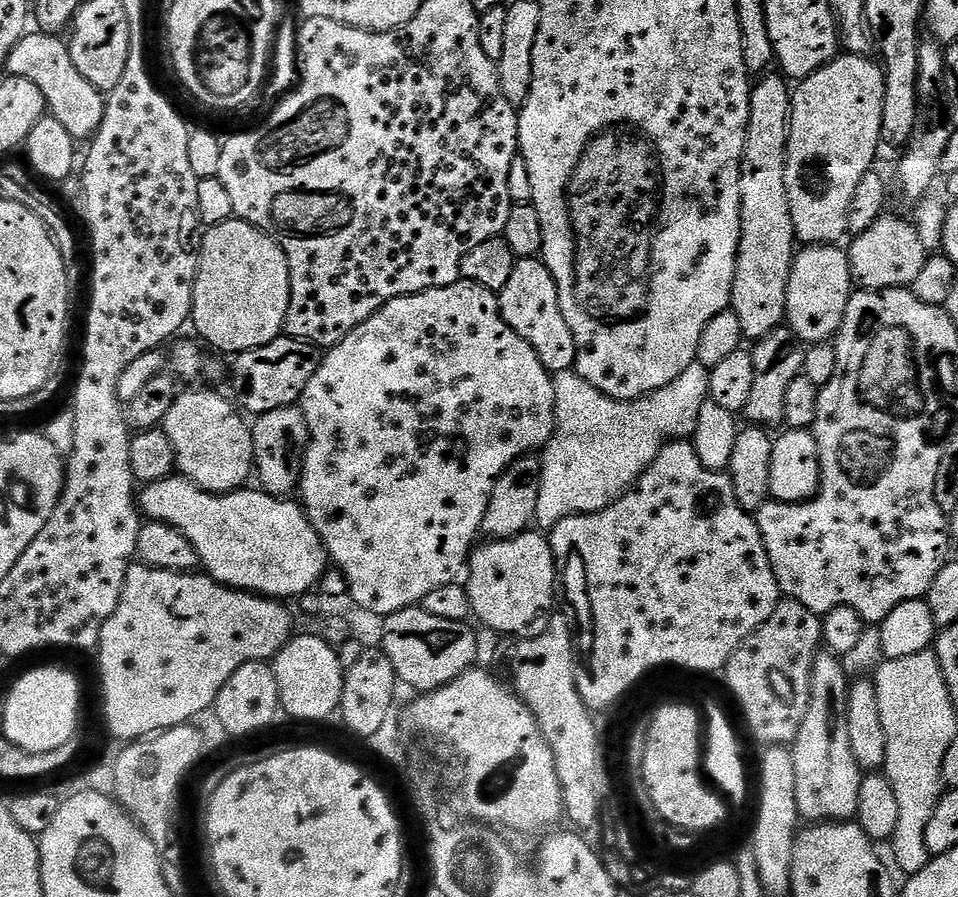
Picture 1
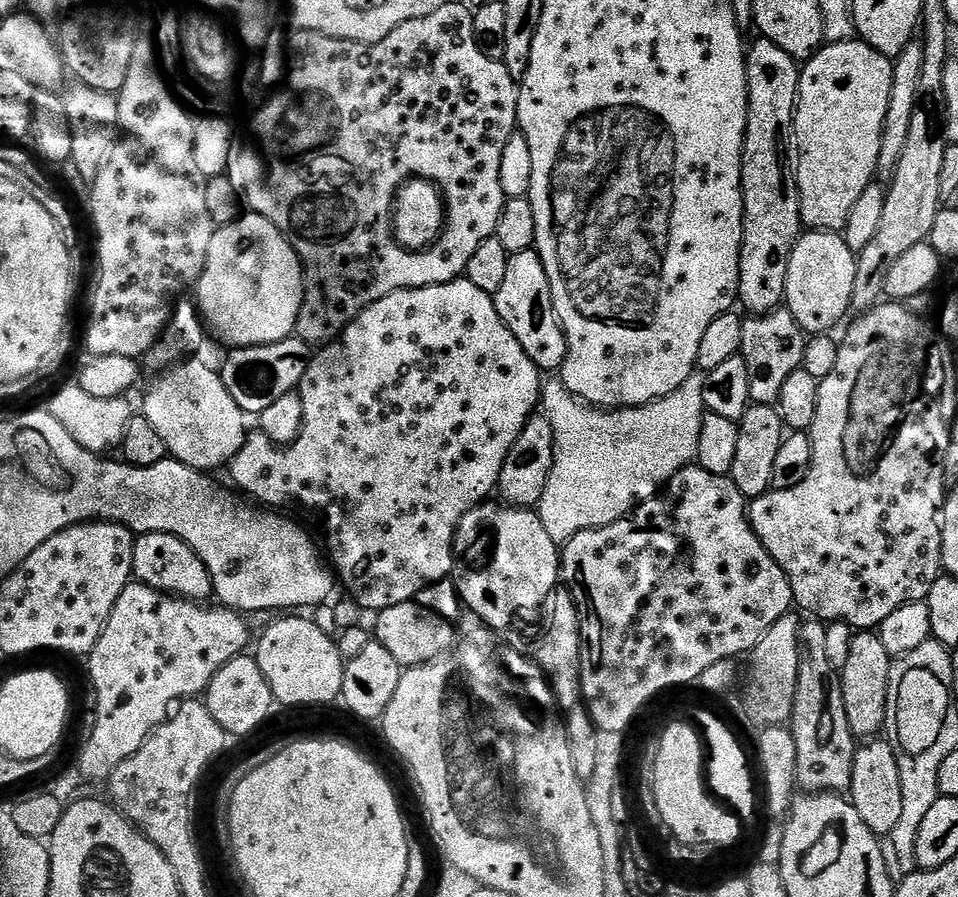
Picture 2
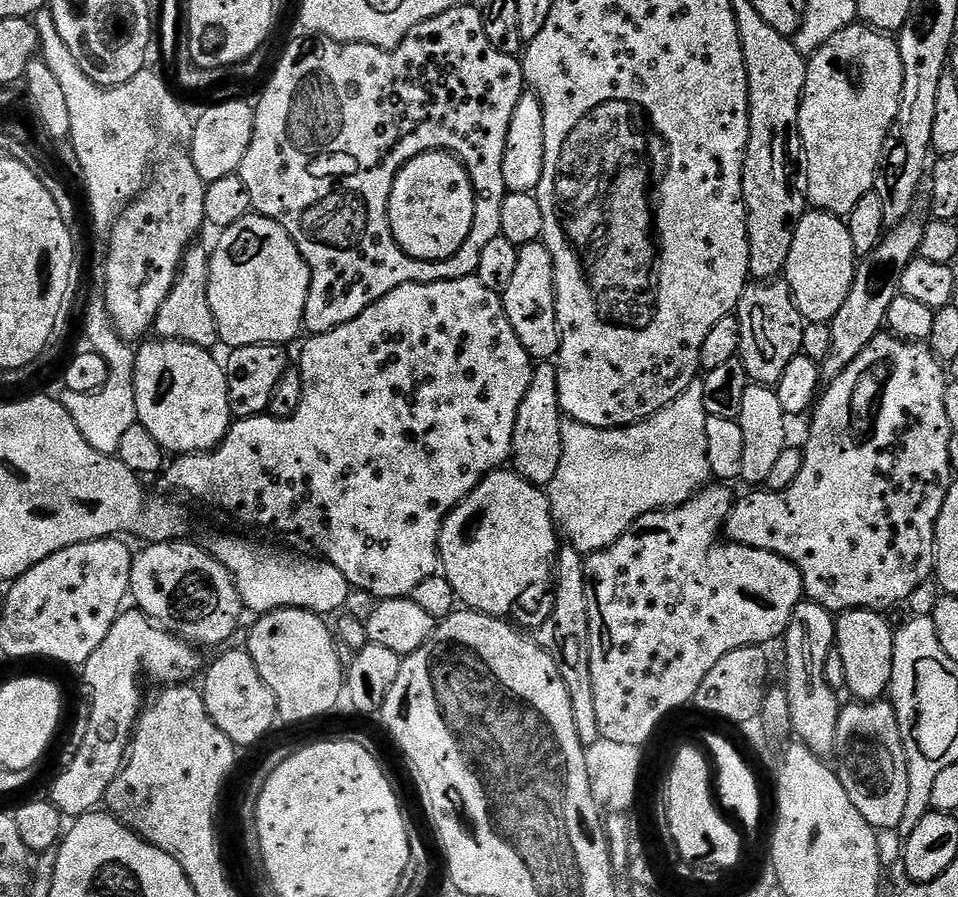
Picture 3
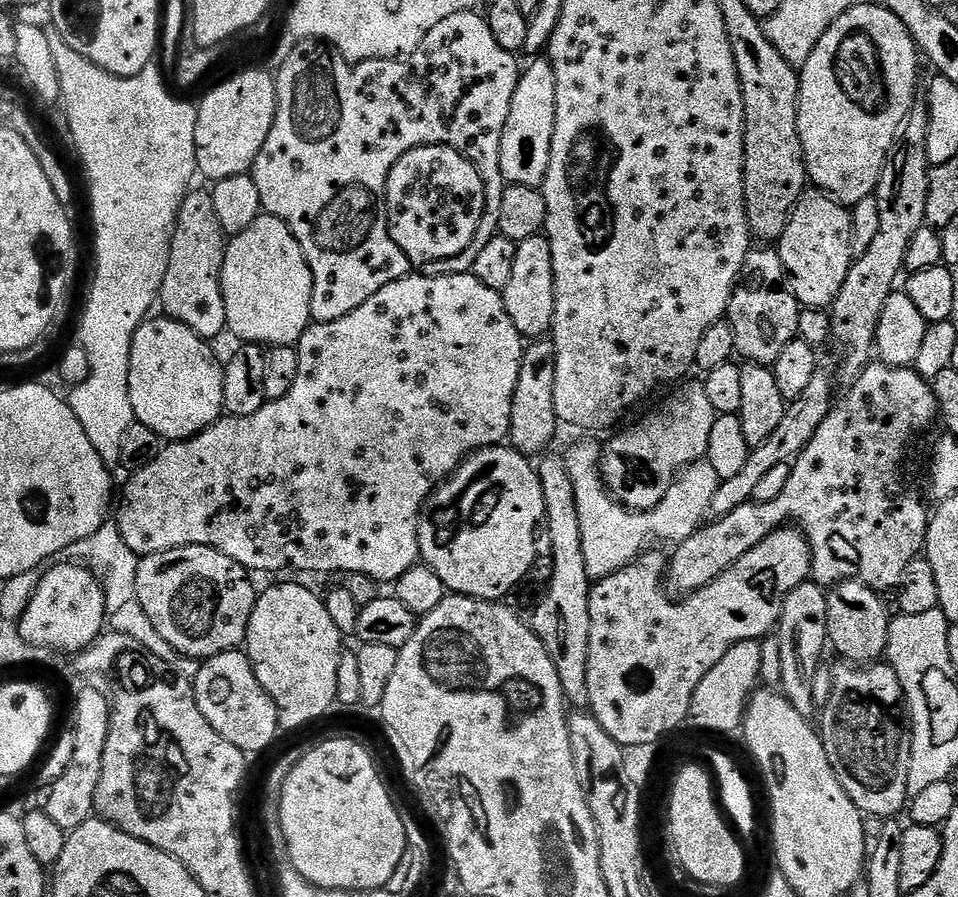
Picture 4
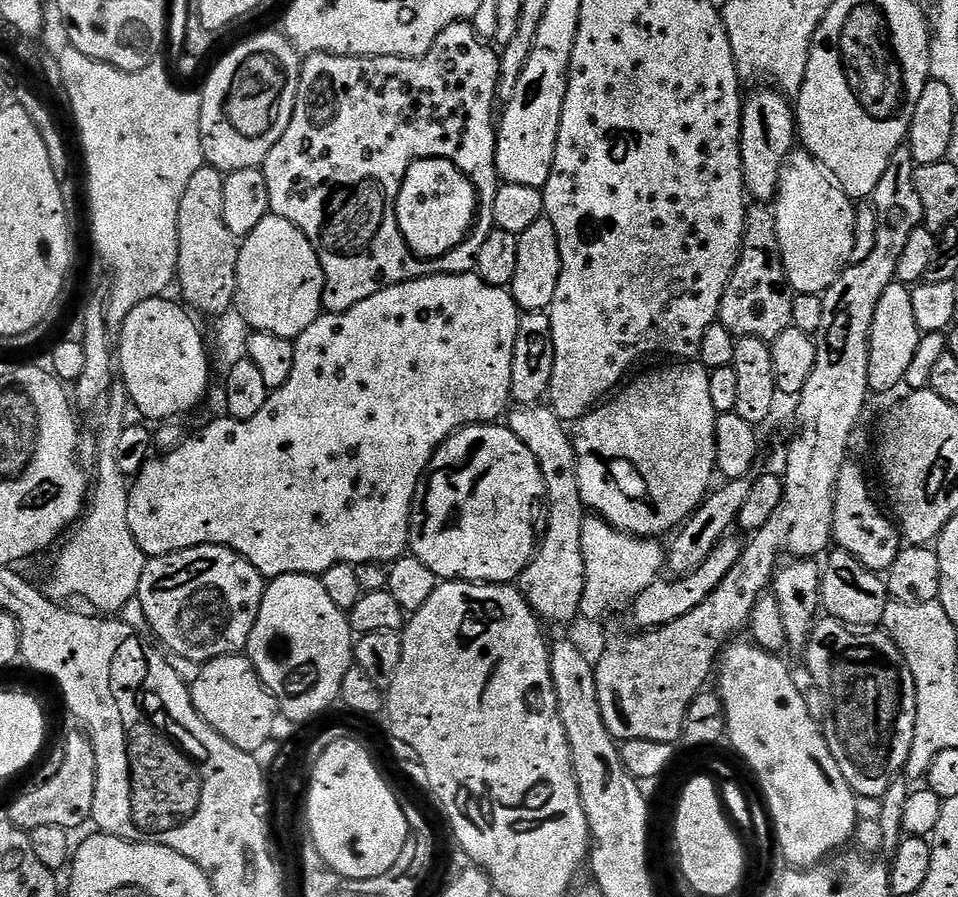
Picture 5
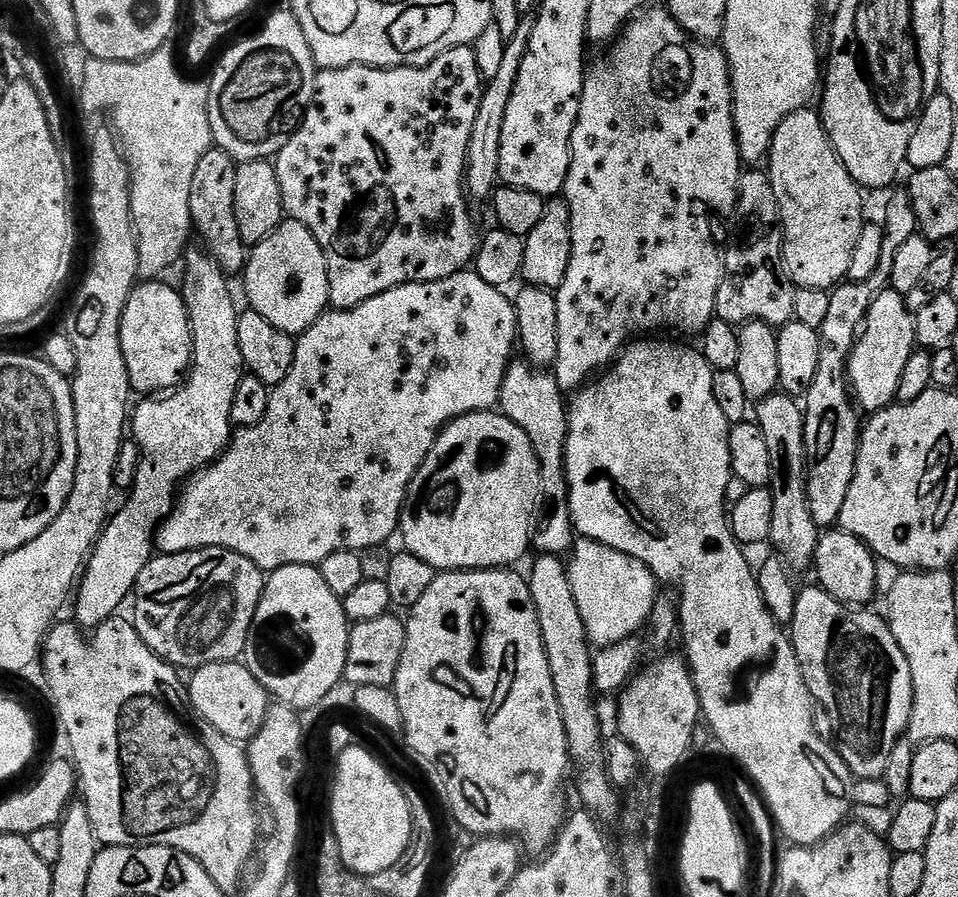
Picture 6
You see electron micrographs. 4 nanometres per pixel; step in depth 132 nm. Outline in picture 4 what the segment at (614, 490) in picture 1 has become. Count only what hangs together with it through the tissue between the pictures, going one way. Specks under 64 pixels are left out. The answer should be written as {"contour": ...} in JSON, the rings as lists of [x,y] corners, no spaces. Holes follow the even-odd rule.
{"contour":[[[584,438],[566,452],[564,461],[570,470],[570,480],[574,482],[574,498],[578,506],[578,526],[582,530],[582,558],[586,558],[586,574],[589,581],[605,580],[610,574],[622,570],[628,564],[633,564],[638,557],[649,551],[659,540],[669,540],[672,546],[686,542],[694,533],[699,532],[705,523],[706,517],[711,513],[712,503],[720,489],[720,475],[714,466],[706,462],[691,464],[676,477],[676,483],[670,486],[670,490],[664,496],[664,501],[651,508],[649,512],[633,512],[625,504],[621,504],[604,484],[604,477],[600,475],[601,445],[595,444],[595,439]]]}

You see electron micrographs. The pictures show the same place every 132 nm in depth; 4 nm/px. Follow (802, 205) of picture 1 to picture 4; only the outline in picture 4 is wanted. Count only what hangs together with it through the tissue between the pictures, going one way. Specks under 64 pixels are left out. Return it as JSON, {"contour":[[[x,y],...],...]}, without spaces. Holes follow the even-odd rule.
{"contour":[[[872,2],[872,4],[853,3],[852,7],[846,10],[846,14],[842,14],[842,18],[838,18],[838,22],[834,22],[834,26],[830,26],[830,30],[826,30],[826,34],[822,34],[822,38],[818,38],[818,46],[814,46],[810,58],[806,58],[804,67],[798,72],[800,77],[798,134],[804,151],[804,170],[807,179],[811,183],[813,180],[816,183],[813,185],[819,191],[828,193],[833,200],[839,200],[845,206],[855,206],[858,202],[862,202],[862,198],[875,193],[876,187],[880,185],[880,176],[884,172],[884,163],[888,161],[888,153],[892,151],[892,144],[896,140],[896,131],[900,129],[900,125],[904,123],[909,112],[918,103],[916,83],[920,80],[920,60],[922,64],[922,56],[918,51],[918,41],[910,34],[910,30],[902,22],[902,18],[898,18],[898,14],[894,14],[888,8],[883,8],[879,2]]]}

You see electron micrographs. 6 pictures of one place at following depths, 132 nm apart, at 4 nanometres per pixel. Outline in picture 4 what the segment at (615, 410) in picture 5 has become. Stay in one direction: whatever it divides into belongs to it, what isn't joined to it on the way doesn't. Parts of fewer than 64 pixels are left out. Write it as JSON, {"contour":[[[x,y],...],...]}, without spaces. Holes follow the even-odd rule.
{"contour":[[[703,383],[687,384],[680,386],[685,388],[677,387],[677,392],[665,404],[646,413],[633,428],[617,431],[617,436],[608,445],[603,445],[600,475],[604,477],[604,484],[633,512],[649,512],[651,508],[657,508],[670,486],[676,483],[676,477],[708,455],[710,430],[718,414],[714,406],[710,406],[710,398],[706,398]]]}

